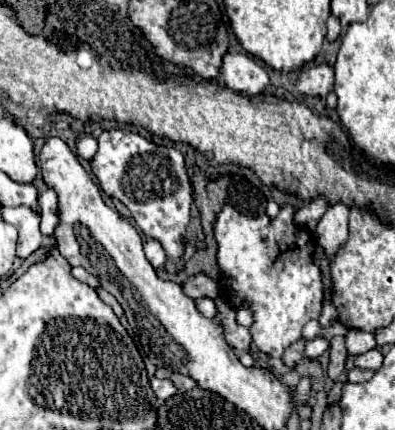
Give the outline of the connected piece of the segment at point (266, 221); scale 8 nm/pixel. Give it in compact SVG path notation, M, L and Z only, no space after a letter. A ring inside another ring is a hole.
M225 205L215 221L215 239L217 239L217 261L223 271L221 291L235 307L251 305L255 311L255 323L249 329L255 345L273 357L281 357L285 347L301 339L301 331L309 319L319 319L321 313L321 299L323 299L323 287L321 287L321 273L319 267L313 261L313 239L307 231L301 231L293 223L295 209L283 207L277 215L277 219L263 217L247 217L239 211L235 211L231 205Z

